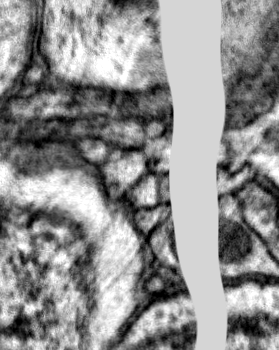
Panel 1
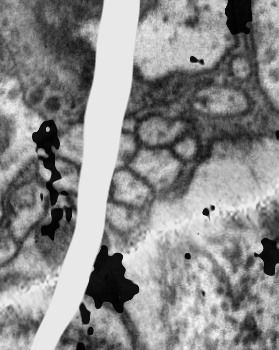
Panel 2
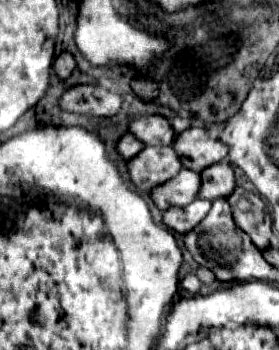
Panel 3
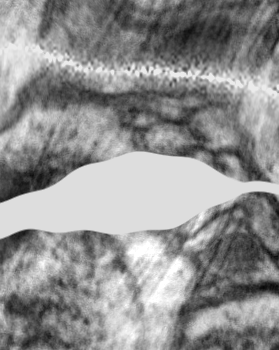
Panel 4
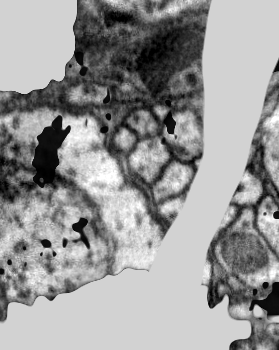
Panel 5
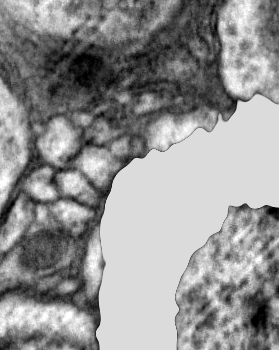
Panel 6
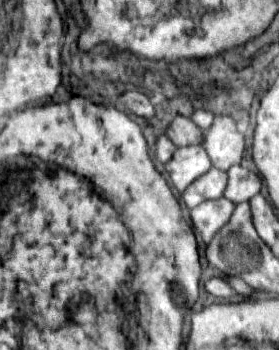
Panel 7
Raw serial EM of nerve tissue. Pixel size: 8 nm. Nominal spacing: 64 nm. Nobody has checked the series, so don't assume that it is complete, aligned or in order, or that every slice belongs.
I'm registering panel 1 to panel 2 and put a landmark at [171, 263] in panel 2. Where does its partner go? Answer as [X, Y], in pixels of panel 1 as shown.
[89, 261]

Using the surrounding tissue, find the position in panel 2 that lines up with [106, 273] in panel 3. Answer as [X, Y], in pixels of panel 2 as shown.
[176, 279]

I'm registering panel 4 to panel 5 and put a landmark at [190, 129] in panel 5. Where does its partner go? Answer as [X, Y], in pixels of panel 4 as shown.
[226, 124]

